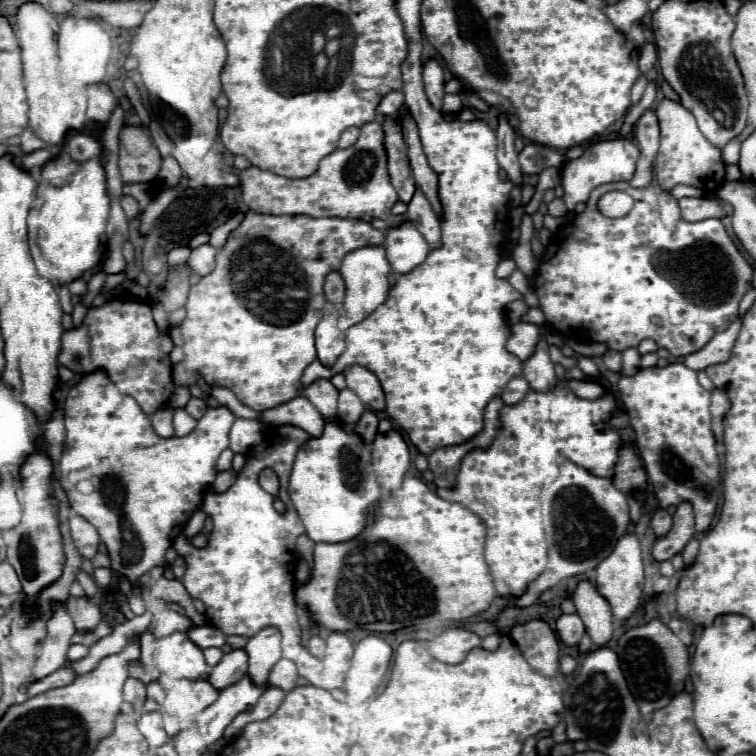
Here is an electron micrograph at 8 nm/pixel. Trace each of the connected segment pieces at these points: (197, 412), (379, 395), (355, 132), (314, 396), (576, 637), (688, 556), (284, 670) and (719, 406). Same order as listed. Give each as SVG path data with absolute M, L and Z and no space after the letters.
M191 398L189 402L187 402L187 406L185 406L185 410L195 418L195 420L199 420L203 414L205 414L205 410L207 410L207 404L205 404L205 400L201 400L201 398Z
M351 366L345 372L345 380L347 380L347 388L357 392L363 404L367 404L375 412L385 410L385 392L381 388L379 378L371 370L363 366Z
M347 128L339 138L339 148L353 146L357 142L357 138L359 138L359 128Z
M315 380L311 386L303 390L303 396L325 416L335 418L337 414L337 396L339 390L331 384L331 380Z
M563 614L557 620L557 634L567 646L579 644L581 636L585 634L585 626L583 626L583 620L579 618L579 614Z
M691 538L691 542L685 546L685 550L681 552L683 560L685 560L685 566L691 566L695 556L697 556L697 550L699 550L699 540L697 538Z
M281 658L269 674L269 684L277 686L285 692L293 690L297 686L297 668L295 668L295 664L287 658Z
M713 390L711 392L711 414L713 414L713 432L717 442L723 440L723 426L721 420L729 410L729 398L725 394L725 390Z

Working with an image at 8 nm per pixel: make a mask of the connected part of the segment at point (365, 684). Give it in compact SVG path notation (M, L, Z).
M365 636L357 646L347 672L345 692L357 700L375 694L393 658L393 648L379 636Z

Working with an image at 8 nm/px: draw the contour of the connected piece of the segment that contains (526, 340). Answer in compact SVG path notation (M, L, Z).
M517 322L515 326L511 326L511 336L507 340L507 350L523 362L533 354L539 338L541 338L539 326L527 324L527 322Z

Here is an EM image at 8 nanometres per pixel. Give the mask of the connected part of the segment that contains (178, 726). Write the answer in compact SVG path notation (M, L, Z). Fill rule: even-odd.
M162 676L159 682L151 682L146 688L146 702L165 703L165 707L153 712L161 712L163 730L169 738L187 730L187 724L195 720L197 712L205 710L219 696L219 690L205 678L187 680Z

